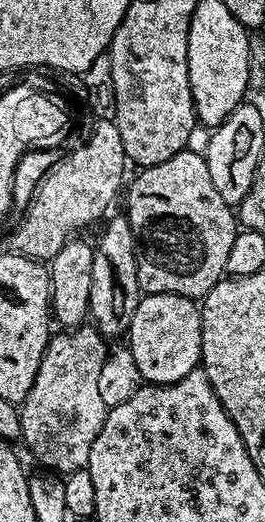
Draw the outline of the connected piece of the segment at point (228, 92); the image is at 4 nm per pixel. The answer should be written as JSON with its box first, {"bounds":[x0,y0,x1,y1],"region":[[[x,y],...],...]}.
{"bounds":[189,18,249,128],"region":[[[203,18],[203,22],[190,20],[189,30],[189,82],[193,92],[196,119],[207,128],[219,126],[238,106],[244,103],[246,92],[249,92],[249,32],[245,26],[231,18],[231,22],[215,22],[215,18]]]}

